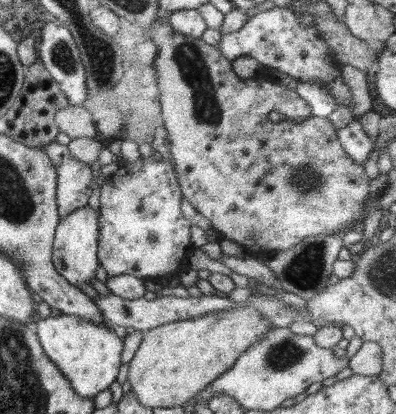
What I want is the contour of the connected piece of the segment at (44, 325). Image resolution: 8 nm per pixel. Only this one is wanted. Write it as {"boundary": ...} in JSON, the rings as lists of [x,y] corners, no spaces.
{"boundary":[[[66,314],[40,319],[38,323],[33,323],[33,328],[44,354],[66,377],[78,396],[94,398],[116,381],[121,367],[124,343],[113,329],[102,325],[98,327],[86,319],[80,319],[80,316]]]}

